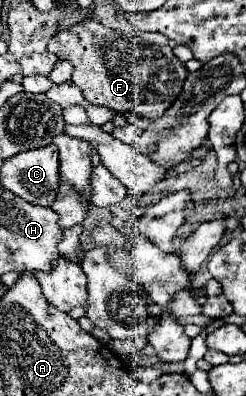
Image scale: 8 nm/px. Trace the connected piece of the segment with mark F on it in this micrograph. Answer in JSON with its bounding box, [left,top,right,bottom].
[48,20,188,114]

